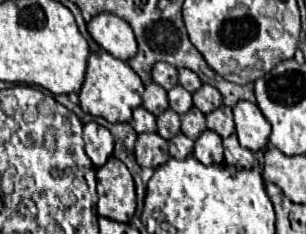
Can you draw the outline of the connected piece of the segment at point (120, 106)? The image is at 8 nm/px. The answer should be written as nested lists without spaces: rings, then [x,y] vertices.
[[[106,50],[94,52],[88,58],[86,80],[80,90],[80,108],[92,116],[102,116],[110,124],[114,122],[128,122],[132,118],[132,110],[142,104],[144,84],[140,76],[122,60],[114,58]]]

